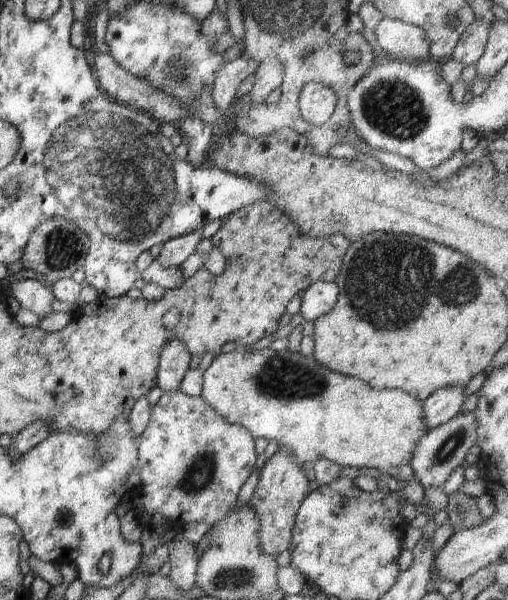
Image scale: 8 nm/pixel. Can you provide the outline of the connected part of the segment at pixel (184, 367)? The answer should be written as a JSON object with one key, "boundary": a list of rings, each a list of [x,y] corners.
{"boundary":[[[178,339],[169,340],[160,351],[157,386],[165,393],[174,393],[189,369],[191,354]]]}

